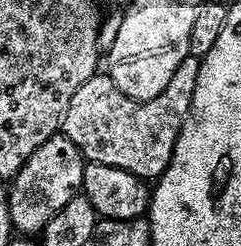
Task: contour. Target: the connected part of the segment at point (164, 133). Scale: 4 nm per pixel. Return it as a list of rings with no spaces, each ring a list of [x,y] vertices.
[[[185,58],[183,64],[175,68],[175,76],[167,80],[167,88],[146,102],[136,102],[119,92],[108,73],[95,73],[79,84],[79,92],[71,96],[71,104],[67,104],[67,112],[61,121],[60,133],[71,140],[75,148],[79,148],[86,163],[107,164],[146,180],[156,180],[169,166],[175,152],[175,140],[179,140],[183,120],[191,108],[200,67],[201,59]]]

